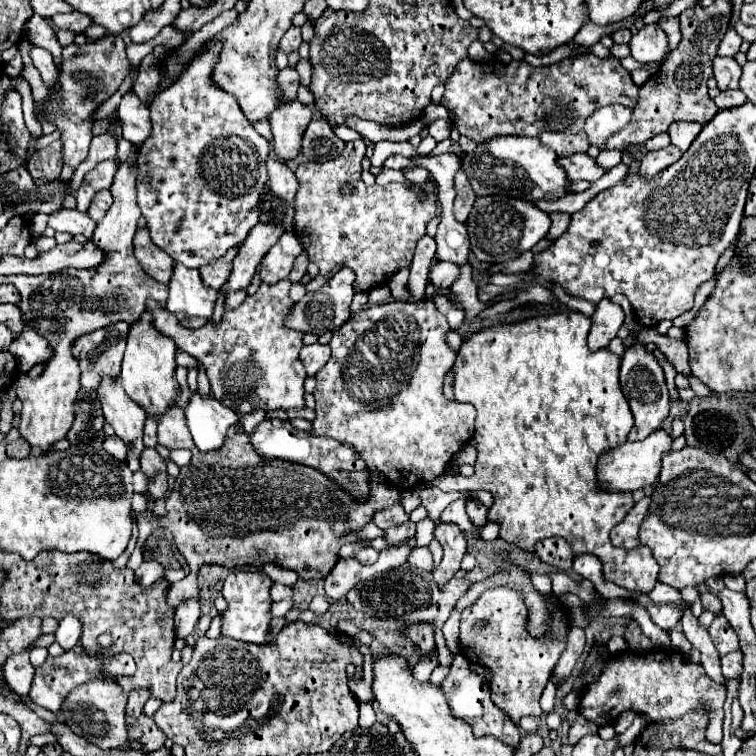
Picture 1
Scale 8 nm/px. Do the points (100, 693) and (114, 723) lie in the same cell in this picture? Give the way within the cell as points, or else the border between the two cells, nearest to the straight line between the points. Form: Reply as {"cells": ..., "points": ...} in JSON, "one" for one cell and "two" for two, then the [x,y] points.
{"cells":"one","points":[[108,708]]}

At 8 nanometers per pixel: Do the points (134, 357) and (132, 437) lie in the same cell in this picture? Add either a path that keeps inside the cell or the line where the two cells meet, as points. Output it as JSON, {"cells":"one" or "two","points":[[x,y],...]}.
{"cells":"two","points":[[119,376],[121,377],[124,391],[126,391],[128,397],[130,397],[130,399],[132,399],[134,403],[137,403],[146,412],[147,418]]}

